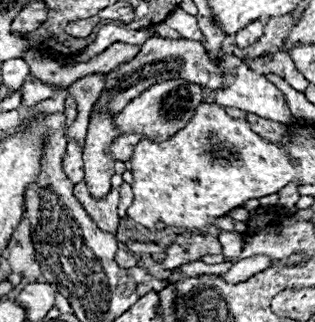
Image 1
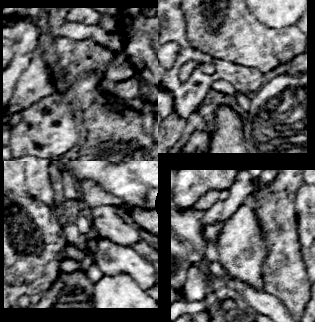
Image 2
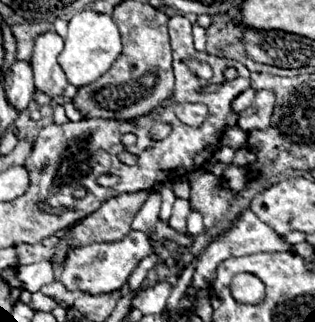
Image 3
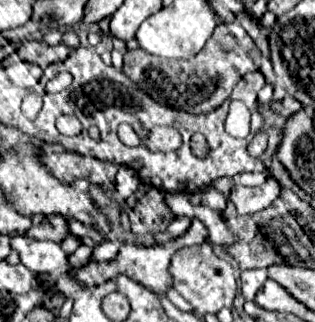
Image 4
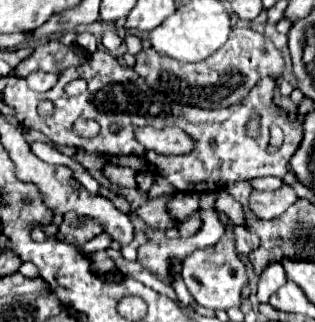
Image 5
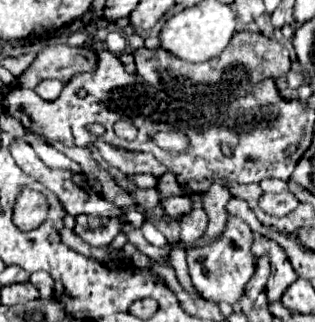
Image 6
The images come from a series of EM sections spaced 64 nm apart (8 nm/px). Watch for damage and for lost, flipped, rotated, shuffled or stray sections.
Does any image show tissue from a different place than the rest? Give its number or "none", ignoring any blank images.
1

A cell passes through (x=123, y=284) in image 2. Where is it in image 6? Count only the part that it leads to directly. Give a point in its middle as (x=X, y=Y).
(x=198, y=34)

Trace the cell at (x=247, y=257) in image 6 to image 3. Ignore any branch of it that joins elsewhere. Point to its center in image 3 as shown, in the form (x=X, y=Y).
(x=297, y=203)

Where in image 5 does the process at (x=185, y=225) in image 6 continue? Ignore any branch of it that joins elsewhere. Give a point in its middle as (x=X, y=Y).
(x=189, y=227)

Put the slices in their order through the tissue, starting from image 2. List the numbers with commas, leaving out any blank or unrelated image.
2, 3, 4, 5, 6

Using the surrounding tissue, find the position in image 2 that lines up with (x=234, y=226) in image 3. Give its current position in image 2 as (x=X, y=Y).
(x=57, y=65)

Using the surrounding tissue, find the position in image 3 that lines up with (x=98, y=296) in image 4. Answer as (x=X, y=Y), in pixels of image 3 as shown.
(x=223, y=291)

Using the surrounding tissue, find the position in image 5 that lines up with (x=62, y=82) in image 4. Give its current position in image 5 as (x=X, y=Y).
(x=76, y=86)

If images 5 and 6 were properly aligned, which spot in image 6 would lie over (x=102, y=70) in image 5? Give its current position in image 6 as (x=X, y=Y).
(x=105, y=73)

